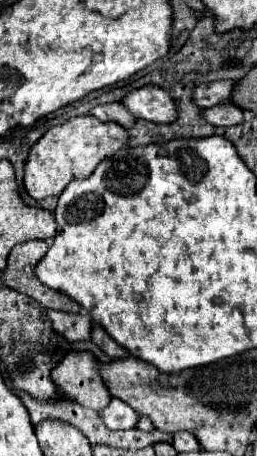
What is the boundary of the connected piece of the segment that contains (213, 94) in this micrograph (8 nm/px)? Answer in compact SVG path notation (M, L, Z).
M223 79L223 81L213 81L213 83L201 83L195 93L193 93L193 101L197 103L197 107L207 109L213 105L219 105L223 101L229 101L229 95L233 91L233 87L237 85L237 81L231 79Z

